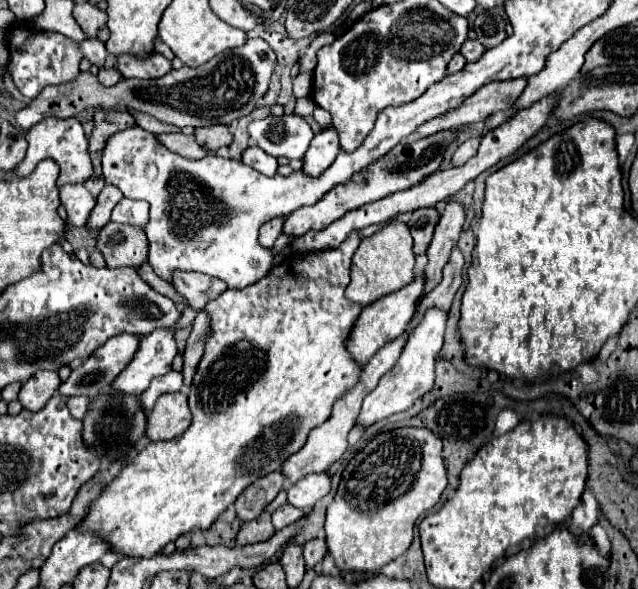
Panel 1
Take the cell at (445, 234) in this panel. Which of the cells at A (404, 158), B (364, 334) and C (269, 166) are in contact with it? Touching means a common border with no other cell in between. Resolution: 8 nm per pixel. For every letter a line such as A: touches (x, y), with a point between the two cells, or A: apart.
A: apart
B: touches (425, 280)
C: apart

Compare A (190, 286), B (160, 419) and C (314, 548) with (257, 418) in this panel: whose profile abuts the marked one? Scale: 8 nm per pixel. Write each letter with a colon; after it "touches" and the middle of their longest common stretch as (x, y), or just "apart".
A: touches (214, 298)
B: touches (183, 431)
C: apart

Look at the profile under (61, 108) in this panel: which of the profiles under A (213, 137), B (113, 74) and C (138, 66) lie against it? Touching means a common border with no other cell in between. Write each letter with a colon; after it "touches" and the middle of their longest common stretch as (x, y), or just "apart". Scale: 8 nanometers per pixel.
A: touches (213, 125)
B: touches (108, 85)
C: touches (148, 78)

